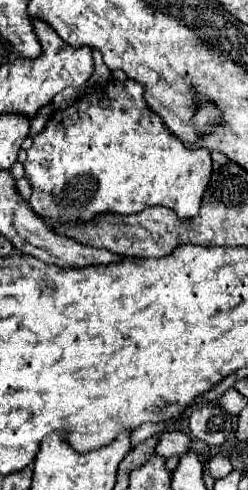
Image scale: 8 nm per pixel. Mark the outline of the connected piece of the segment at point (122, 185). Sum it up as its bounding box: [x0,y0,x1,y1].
[25,78,213,226]

